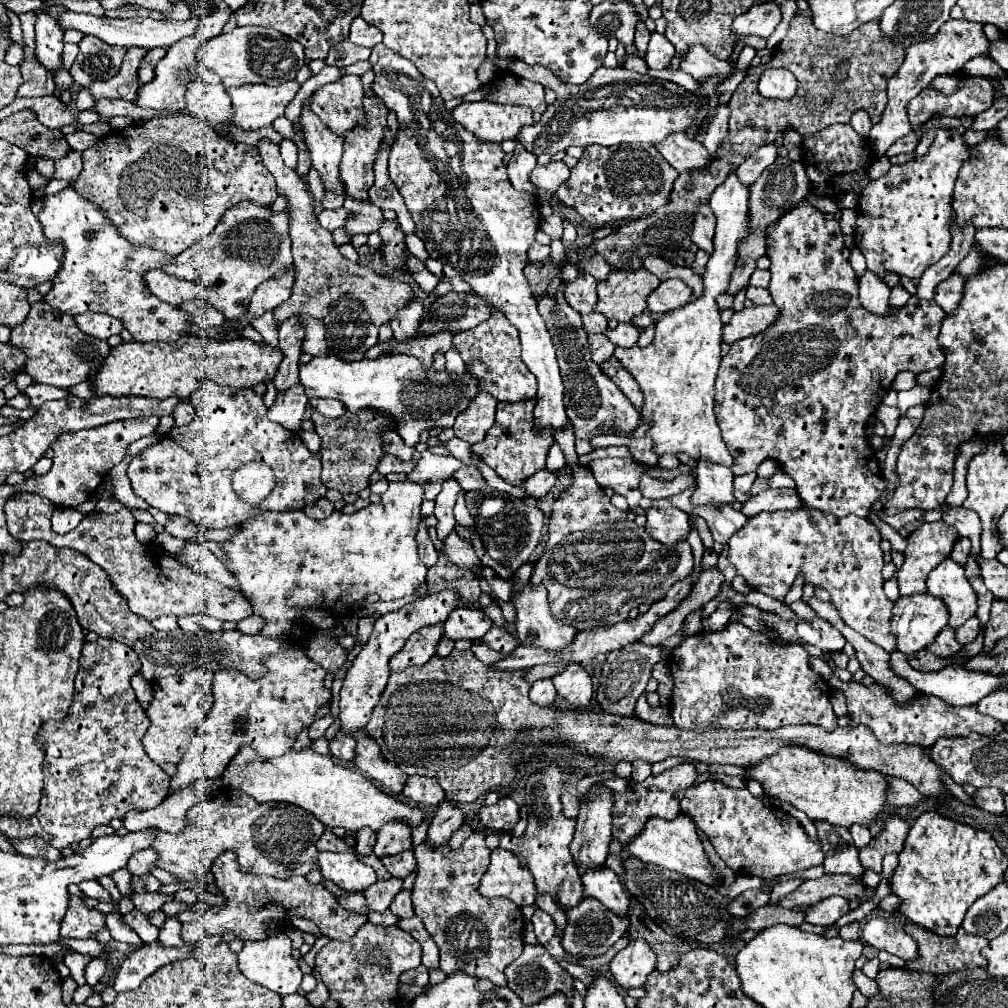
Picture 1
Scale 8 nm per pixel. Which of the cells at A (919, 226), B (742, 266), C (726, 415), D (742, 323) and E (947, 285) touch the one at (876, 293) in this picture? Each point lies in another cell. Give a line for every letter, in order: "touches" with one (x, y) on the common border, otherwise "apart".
A: touches (875, 274)
B: apart
C: touches (863, 305)
D: apart
E: apart

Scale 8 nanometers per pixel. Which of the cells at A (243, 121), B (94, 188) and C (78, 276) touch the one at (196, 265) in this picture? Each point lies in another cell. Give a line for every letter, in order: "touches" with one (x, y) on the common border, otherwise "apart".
A: apart
B: touches (220, 219)
C: touches (169, 263)

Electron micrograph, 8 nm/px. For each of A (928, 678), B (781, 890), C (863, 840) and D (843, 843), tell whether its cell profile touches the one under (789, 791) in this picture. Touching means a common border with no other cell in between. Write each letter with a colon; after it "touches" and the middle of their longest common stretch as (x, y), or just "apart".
A: apart
B: apart
C: touches (859, 825)
D: touches (832, 823)

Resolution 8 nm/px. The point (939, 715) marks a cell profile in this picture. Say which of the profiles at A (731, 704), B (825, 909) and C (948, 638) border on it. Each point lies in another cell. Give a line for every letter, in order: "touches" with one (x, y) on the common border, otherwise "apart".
A: touches (830, 701)
B: apart
C: apart

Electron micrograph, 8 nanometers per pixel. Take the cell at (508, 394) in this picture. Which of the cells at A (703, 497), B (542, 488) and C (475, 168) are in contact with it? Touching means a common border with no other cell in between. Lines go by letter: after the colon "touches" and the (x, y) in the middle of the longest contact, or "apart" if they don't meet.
A: apart
B: apart
C: touches (520, 348)

